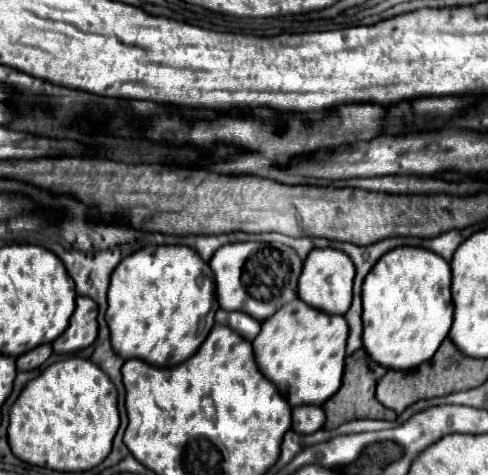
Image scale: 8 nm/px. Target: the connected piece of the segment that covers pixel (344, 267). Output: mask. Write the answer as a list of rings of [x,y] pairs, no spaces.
[[[312,249],[304,259],[302,273],[298,277],[298,297],[330,315],[344,315],[352,303],[352,279],[354,279],[354,263],[338,249]]]

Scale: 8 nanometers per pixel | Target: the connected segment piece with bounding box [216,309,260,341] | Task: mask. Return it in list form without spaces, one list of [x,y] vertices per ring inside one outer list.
[[[218,309],[216,311],[216,323],[234,329],[238,335],[242,335],[248,341],[252,341],[260,333],[260,321],[252,319],[250,315],[240,313],[240,311],[222,311],[222,309]]]

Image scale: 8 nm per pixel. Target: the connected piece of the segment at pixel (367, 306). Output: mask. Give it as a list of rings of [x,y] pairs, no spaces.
[[[396,247],[384,253],[362,283],[362,345],[386,369],[414,369],[428,361],[452,325],[450,265],[418,247]]]

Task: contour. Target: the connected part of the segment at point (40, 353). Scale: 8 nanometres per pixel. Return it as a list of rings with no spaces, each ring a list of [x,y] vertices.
[[[40,345],[24,355],[20,355],[16,359],[16,365],[18,365],[18,371],[30,371],[30,369],[36,369],[40,367],[52,353],[52,345]]]

